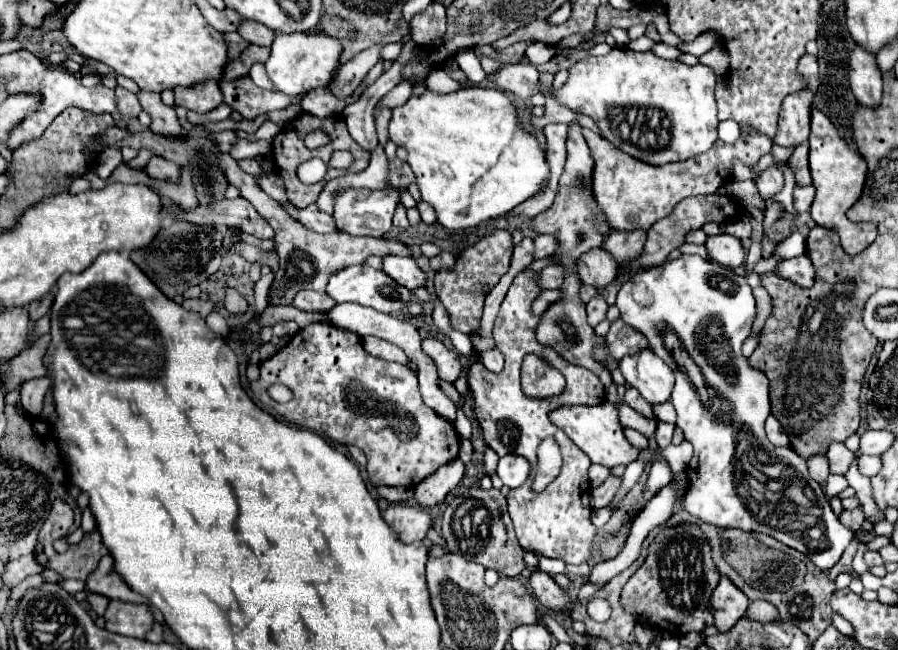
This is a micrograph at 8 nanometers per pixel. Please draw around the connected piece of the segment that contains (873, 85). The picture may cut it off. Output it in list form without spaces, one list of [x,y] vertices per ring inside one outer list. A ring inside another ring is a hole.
[[[855,46],[849,56],[849,82],[859,104],[875,108],[881,102],[881,70],[875,54]]]

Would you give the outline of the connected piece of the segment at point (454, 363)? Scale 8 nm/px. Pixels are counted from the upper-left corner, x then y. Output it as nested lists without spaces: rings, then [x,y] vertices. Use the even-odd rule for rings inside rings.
[[[427,338],[423,340],[423,352],[437,364],[437,374],[441,380],[445,382],[455,382],[461,374],[461,362],[457,352],[449,350],[443,342],[435,340],[435,338]]]

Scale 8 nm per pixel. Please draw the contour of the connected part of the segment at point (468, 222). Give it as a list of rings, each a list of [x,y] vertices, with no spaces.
[[[471,86],[459,88],[451,94],[425,90],[423,96],[413,96],[393,110],[389,136],[397,146],[401,144],[407,148],[407,162],[413,168],[421,200],[435,208],[439,224],[449,230],[473,228],[485,220],[503,216],[521,202],[537,196],[549,180],[545,150],[537,138],[521,126],[511,98],[497,88]]]

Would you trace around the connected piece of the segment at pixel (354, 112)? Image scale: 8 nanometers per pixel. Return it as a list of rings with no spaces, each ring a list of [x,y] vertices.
[[[409,40],[399,56],[399,62],[393,62],[389,66],[387,72],[383,72],[363,94],[361,98],[347,106],[343,110],[343,116],[347,120],[347,128],[349,134],[353,136],[353,140],[357,144],[361,144],[365,150],[373,150],[377,146],[377,132],[375,132],[375,118],[373,118],[373,110],[377,106],[377,102],[389,92],[393,90],[399,80],[401,80],[401,70],[403,70],[403,62],[409,62],[411,56],[415,56],[417,46],[413,40]]]

